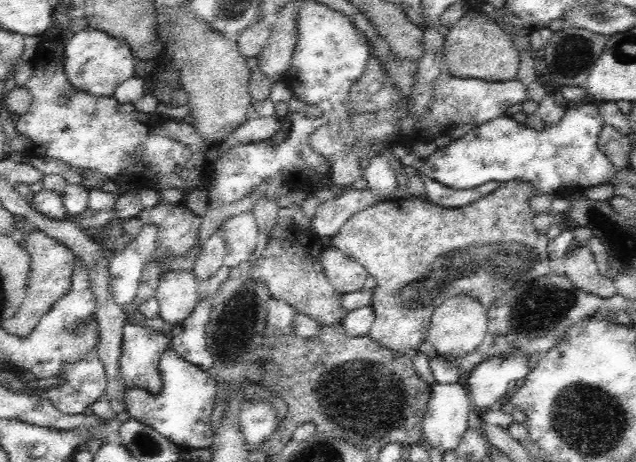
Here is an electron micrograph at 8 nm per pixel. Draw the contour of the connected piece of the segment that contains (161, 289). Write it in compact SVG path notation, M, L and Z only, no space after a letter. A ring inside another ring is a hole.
M169 271L162 274L155 299L159 316L166 326L181 323L198 304L199 281L190 272Z

